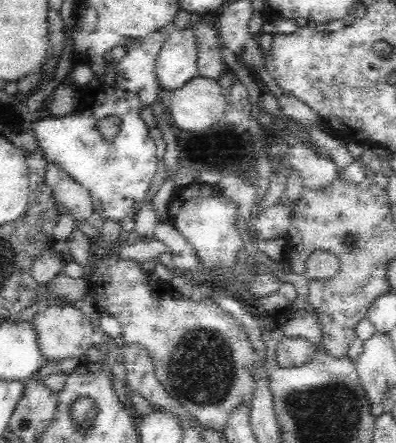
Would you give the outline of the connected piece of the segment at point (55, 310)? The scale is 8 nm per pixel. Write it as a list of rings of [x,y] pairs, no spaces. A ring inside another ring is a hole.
[[[56,303],[56,305],[50,305],[50,307],[46,307],[46,309],[40,309],[40,313],[32,319],[32,323],[36,325],[36,331],[38,331],[40,351],[42,351],[44,359],[48,359],[48,361],[84,355],[84,353],[94,345],[94,341],[96,341],[88,319],[86,319],[84,313],[82,313],[80,309],[76,309],[74,305]]]

